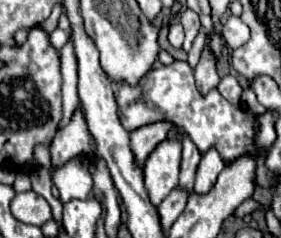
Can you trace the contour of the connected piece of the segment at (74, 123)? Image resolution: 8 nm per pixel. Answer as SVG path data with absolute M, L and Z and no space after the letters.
M76 111L76 117L72 117L70 125L66 125L62 131L58 131L52 139L52 147L50 147L50 157L52 157L52 167L58 169L64 163L68 163L70 159L78 157L84 153L84 149L88 149L88 125L82 117L80 111Z

